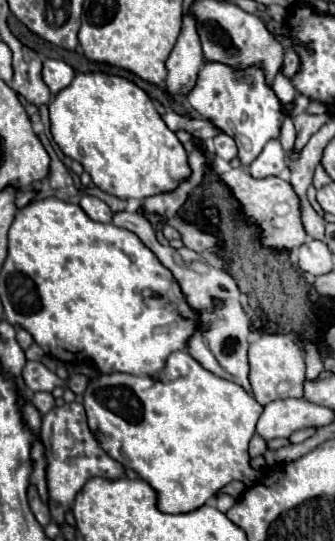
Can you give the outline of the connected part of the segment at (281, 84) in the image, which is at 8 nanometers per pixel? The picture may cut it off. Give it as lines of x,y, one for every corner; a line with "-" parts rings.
280,68
280,72
278,72
278,76
274,78
272,88
274,88
274,92
278,94
278,98
280,98
284,104
290,102
290,100
296,96
296,90
294,90
294,86
290,84
290,78
282,74
282,68

